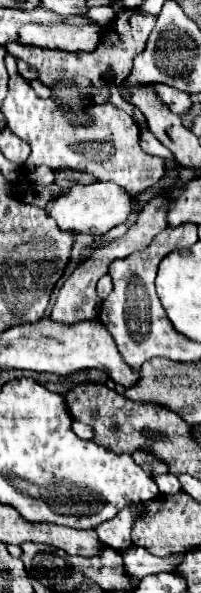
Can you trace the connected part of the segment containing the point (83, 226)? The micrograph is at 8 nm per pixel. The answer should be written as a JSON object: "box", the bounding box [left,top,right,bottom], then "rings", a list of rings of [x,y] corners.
{"box":[48,182,130,236],"rings":[[[94,182],[88,186],[72,186],[68,192],[60,194],[52,200],[52,206],[48,210],[48,216],[52,216],[62,232],[74,232],[74,234],[90,234],[100,236],[114,228],[116,224],[126,222],[126,216],[130,212],[130,200],[128,192],[112,182]]]}

